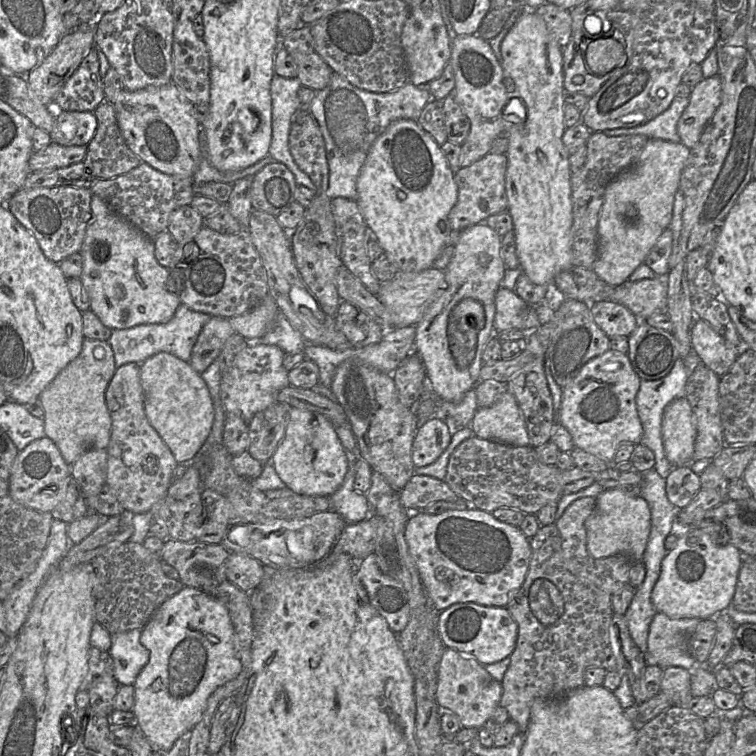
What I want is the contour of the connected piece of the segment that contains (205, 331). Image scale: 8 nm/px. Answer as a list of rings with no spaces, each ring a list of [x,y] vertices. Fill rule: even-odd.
[[[212,316],[203,326],[194,344],[190,365],[201,374],[220,354],[227,339],[235,333],[229,318]]]

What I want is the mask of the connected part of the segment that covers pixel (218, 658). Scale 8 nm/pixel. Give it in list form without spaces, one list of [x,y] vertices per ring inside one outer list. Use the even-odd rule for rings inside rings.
[[[189,586],[161,604],[142,629],[140,643],[149,651],[150,658],[133,684],[132,712],[135,725],[148,742],[156,751],[164,753],[176,740],[191,732],[201,720],[209,696],[217,687],[237,677],[242,664],[235,653],[234,628],[227,607],[208,593]]]

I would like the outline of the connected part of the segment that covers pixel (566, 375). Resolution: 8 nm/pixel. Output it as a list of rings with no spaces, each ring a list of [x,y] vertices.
[[[564,299],[550,315],[550,344],[545,353],[545,369],[549,369],[555,383],[563,389],[591,359],[610,349],[610,339],[596,325],[589,304]]]

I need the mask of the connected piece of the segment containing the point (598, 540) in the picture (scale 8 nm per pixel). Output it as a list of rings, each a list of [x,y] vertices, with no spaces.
[[[607,489],[596,497],[593,512],[585,521],[587,550],[596,559],[614,555],[630,558],[632,563],[642,562],[651,530],[651,511],[647,501],[640,495],[631,495],[619,489]]]

